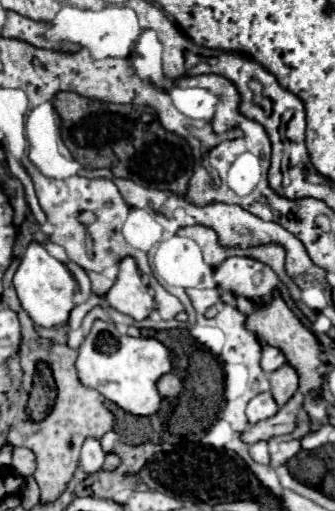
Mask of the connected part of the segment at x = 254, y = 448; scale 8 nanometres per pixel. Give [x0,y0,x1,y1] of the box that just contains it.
[250,442,270,464]

